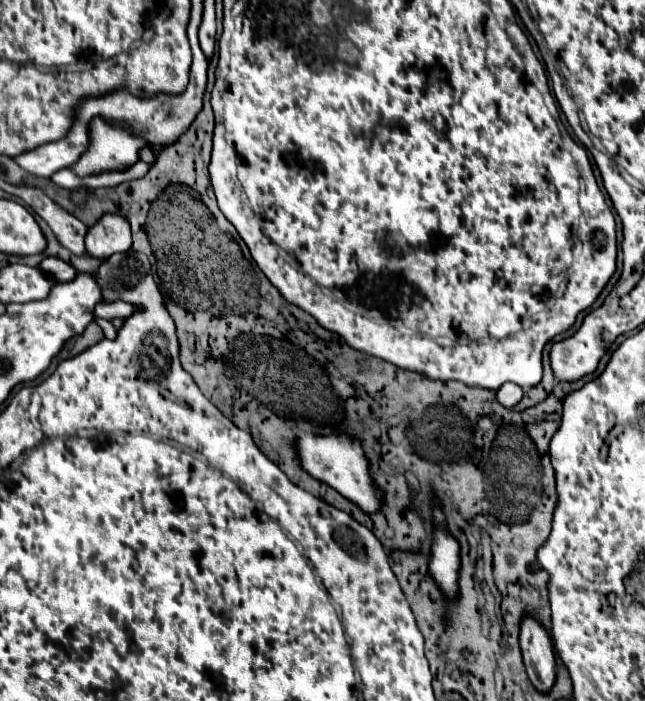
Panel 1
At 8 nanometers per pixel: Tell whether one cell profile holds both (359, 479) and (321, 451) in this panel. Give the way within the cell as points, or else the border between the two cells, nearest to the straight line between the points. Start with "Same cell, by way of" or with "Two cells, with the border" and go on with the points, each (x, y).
Same cell, by way of (358, 472)

